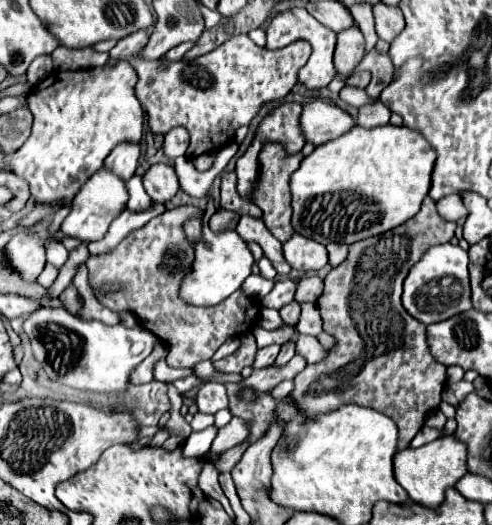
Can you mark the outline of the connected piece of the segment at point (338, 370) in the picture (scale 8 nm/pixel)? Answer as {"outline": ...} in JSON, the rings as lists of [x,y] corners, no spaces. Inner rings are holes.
{"outline":[[[425,197],[421,211],[415,217],[383,235],[353,243],[349,247],[349,257],[329,271],[317,305],[323,319],[323,329],[337,339],[337,345],[321,365],[307,365],[295,377],[295,389],[291,397],[305,415],[333,411],[347,403],[359,403],[379,413],[387,413],[399,427],[399,451],[405,449],[415,433],[425,425],[427,413],[441,401],[447,367],[431,357],[429,345],[425,343],[425,327],[419,321],[413,321],[409,313],[405,313],[401,305],[401,285],[409,269],[425,255],[425,251],[433,245],[447,243],[453,237],[455,227],[455,223],[445,221],[437,213],[435,201]]]}

